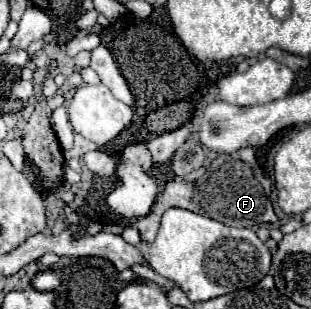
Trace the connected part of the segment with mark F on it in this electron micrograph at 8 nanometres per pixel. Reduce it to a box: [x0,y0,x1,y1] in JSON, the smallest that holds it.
[134,148,278,244]

